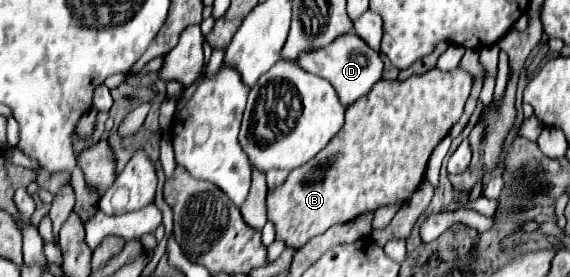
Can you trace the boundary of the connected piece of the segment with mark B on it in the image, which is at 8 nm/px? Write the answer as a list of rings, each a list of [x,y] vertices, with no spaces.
[[[431,69],[431,71],[423,73],[423,75],[411,75],[407,81],[385,81],[385,79],[379,79],[379,81],[371,87],[371,91],[369,91],[367,95],[363,95],[361,99],[357,99],[357,101],[353,101],[351,105],[347,105],[347,109],[345,109],[345,123],[343,123],[343,127],[339,129],[339,133],[329,141],[329,145],[327,145],[323,151],[319,151],[319,155],[315,155],[311,161],[307,161],[305,165],[293,169],[293,171],[289,173],[287,181],[285,181],[281,187],[277,187],[277,189],[273,189],[273,191],[267,193],[267,211],[269,211],[267,215],[269,215],[269,219],[275,223],[277,239],[283,239],[285,245],[299,249],[299,247],[303,247],[311,237],[321,235],[321,233],[327,231],[331,225],[347,223],[347,221],[351,221],[351,219],[355,219],[355,217],[359,217],[359,215],[363,215],[363,213],[373,213],[373,211],[377,211],[377,209],[381,209],[381,207],[403,205],[405,201],[409,201],[409,199],[413,197],[413,193],[423,185],[425,171],[427,171],[427,163],[429,163],[429,157],[431,157],[433,149],[441,143],[441,139],[449,133],[449,129],[459,121],[459,117],[461,117],[461,113],[463,113],[463,107],[465,107],[465,101],[467,101],[469,93],[471,93],[471,85],[473,85],[473,77],[471,77],[469,73],[465,73],[465,71],[461,71],[461,69],[455,69],[455,71],[449,71],[449,73],[447,73],[447,71],[439,71],[439,69]]]

